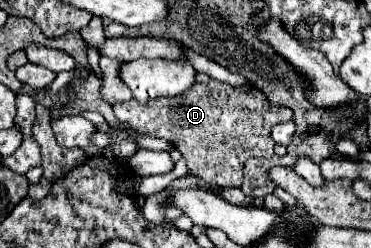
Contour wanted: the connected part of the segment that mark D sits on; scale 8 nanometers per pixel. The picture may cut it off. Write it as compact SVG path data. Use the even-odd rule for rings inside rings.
M197 74L197 82L189 94L157 98L147 104L131 98L129 102L113 104L113 112L121 122L131 124L135 130L169 140L187 158L189 172L195 172L201 180L221 188L241 186L247 158L271 158L275 142L269 138L269 130L275 124L289 122L293 116L291 108L269 104L255 86L231 86L209 78L207 74Z

